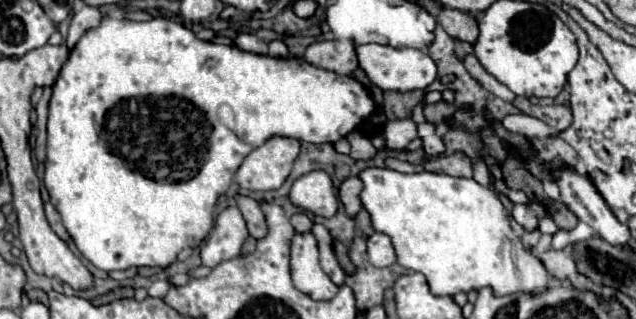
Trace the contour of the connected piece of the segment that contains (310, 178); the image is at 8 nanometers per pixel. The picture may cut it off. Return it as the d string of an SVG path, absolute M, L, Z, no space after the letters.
M309 172L293 182L289 192L293 206L313 212L315 216L333 216L337 212L339 200L327 172Z

